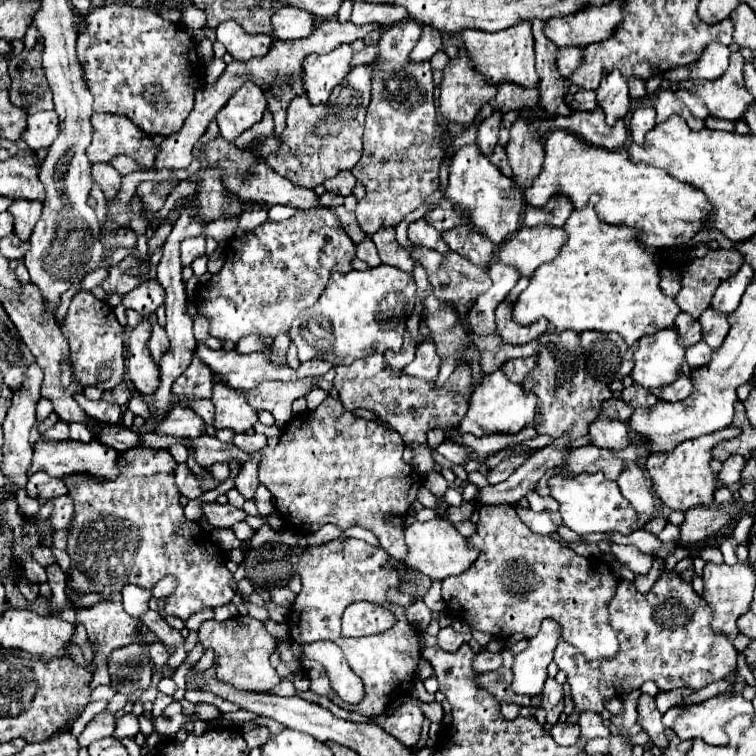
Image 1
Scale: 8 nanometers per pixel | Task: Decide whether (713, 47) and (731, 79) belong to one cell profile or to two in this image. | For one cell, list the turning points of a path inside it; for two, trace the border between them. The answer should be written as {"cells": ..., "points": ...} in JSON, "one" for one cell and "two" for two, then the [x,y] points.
{"cells":"two","points":[[689,79],[699,81],[716,80],[716,78],[719,78],[727,70],[727,67],[729,66],[729,59],[732,55],[732,52]]}

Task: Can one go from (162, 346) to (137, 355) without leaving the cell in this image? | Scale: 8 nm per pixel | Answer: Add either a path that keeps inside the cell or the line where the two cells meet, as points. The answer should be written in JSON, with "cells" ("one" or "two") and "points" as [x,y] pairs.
{"cells":"two","points":[[150,315],[153,321],[153,330],[148,342],[148,350],[150,350],[151,361],[154,361],[155,365],[159,365]]}

